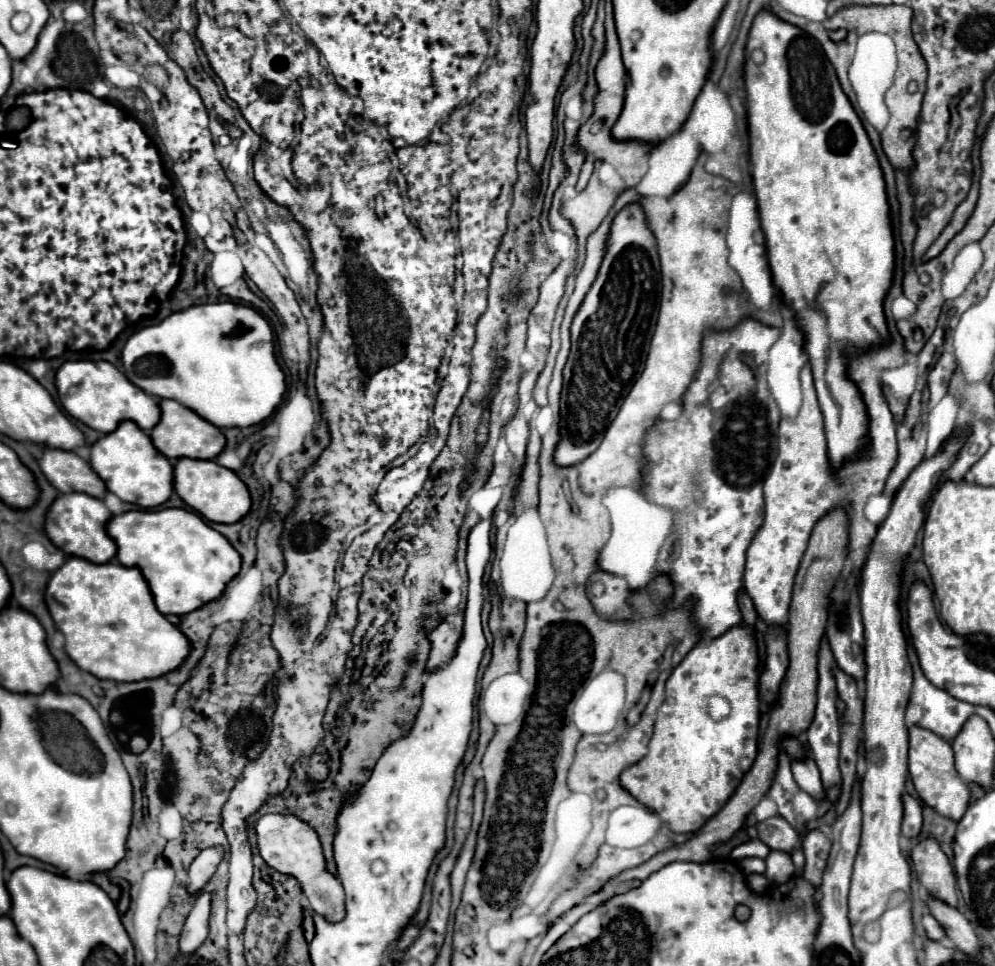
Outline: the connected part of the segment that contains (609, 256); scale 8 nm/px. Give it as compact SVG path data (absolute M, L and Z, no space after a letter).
M625 205L613 219L597 279L571 323L571 353L563 369L559 441L553 453L557 467L579 465L597 451L625 395L645 367L659 311L661 271L655 247L641 205Z

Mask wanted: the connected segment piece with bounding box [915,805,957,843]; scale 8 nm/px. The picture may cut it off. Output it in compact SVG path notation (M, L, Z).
M925 805L923 807L923 829L921 829L921 835L915 839L915 843L925 837L935 837L941 843L951 843L955 837L955 829L957 829L957 821L945 819L943 815L937 815L937 811Z

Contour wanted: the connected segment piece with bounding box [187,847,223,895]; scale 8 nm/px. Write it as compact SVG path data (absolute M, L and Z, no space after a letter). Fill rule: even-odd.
M211 847L211 849L203 849L195 861L189 867L189 883L187 883L187 891L191 895L199 893L201 887L211 879L211 875L215 873L219 861L221 861L223 849L221 847Z

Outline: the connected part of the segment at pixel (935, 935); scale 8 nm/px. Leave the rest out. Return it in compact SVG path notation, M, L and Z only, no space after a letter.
M923 915L921 925L923 925L923 929L925 929L925 933L927 933L927 937L929 937L929 939L933 939L933 941L941 941L941 939L945 937L943 927L935 921L935 917L933 917L933 915Z

